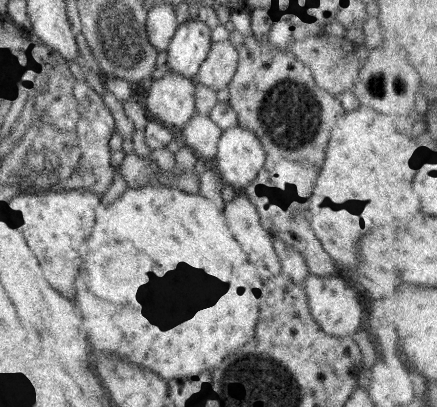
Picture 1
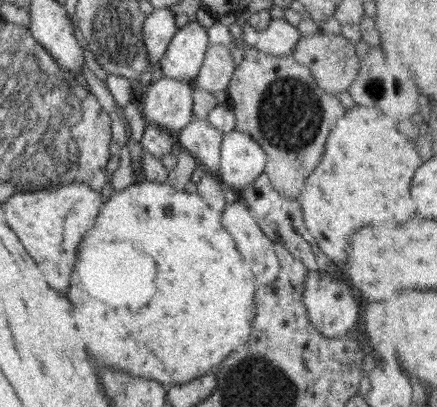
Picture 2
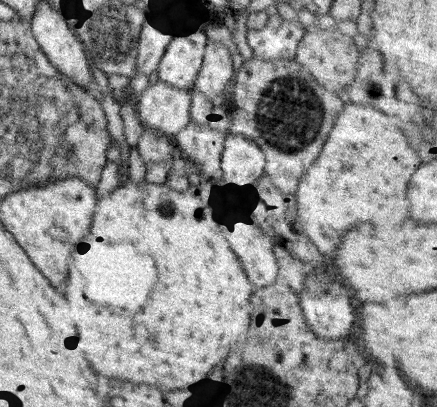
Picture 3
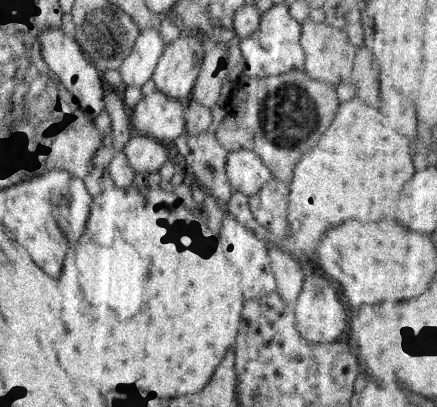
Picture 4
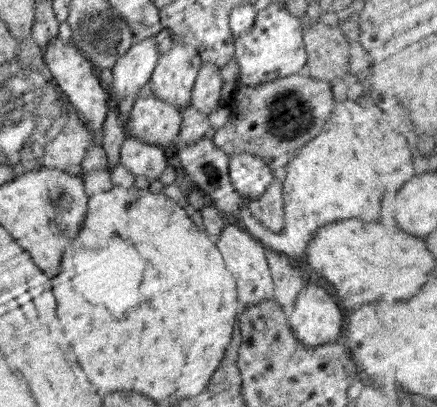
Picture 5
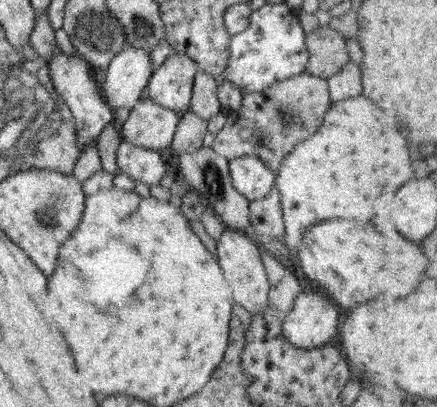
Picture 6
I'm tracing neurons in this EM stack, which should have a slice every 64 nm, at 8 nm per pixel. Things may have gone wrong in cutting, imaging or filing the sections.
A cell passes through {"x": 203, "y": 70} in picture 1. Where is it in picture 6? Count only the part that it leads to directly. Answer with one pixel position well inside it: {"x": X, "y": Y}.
{"x": 204, "y": 102}

